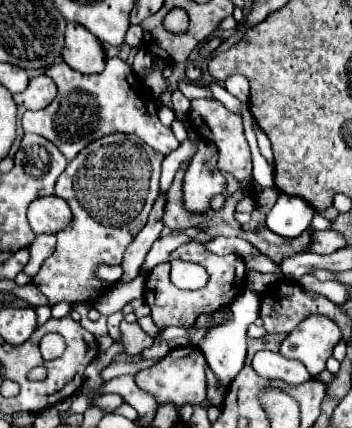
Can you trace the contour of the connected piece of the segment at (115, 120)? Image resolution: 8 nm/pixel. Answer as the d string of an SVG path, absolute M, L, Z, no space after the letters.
M113 57L107 59L105 71L99 75L83 75L73 71L67 63L55 63L45 71L59 87L55 101L41 111L25 111L21 117L21 127L25 133L37 133L51 143L71 161L83 147L91 143L91 139L99 139L107 133L135 133L141 141L145 141L155 151L169 155L179 147L171 127L165 127L157 117L157 105L151 99L149 89L141 79L135 77L133 69Z

